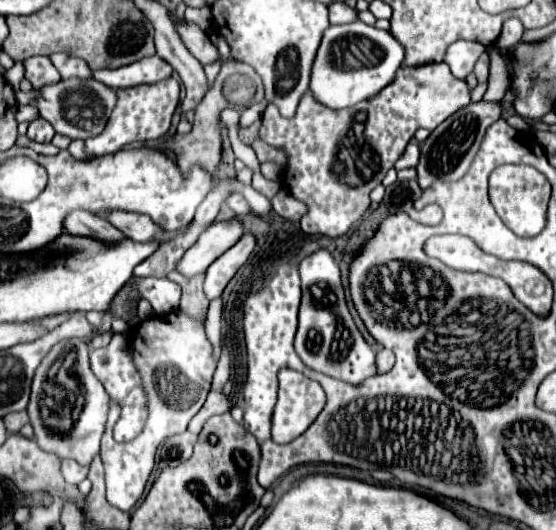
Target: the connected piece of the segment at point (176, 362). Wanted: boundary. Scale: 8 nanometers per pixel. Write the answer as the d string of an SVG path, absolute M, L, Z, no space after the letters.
M174 310L166 316L152 316L134 328L130 338L130 354L138 372L142 374L148 394L148 422L144 430L132 442L116 442L112 428L118 420L118 406L110 404L106 430L102 436L102 462L106 470L106 498L118 510L132 510L142 498L146 480L154 468L154 456L164 438L180 434L188 428L188 422L202 408L216 370L212 358L212 344L200 322L188 318L182 310Z

